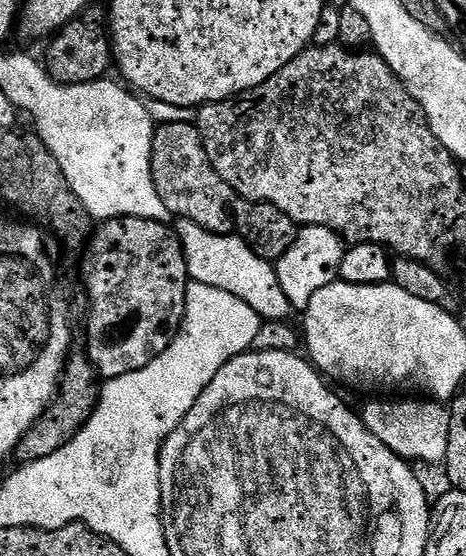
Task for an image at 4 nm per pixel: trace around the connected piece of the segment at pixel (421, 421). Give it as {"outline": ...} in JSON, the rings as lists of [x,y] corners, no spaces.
{"outline":[[[368,399],[362,409],[364,426],[374,434],[394,455],[404,461],[417,463],[425,461],[428,465],[440,465],[444,460],[446,451],[450,447],[450,412],[441,402],[431,399],[416,399],[420,401],[384,401],[388,399]]]}

